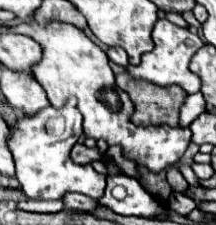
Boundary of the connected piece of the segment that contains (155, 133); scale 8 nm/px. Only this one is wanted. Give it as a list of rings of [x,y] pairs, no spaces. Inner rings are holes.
[[[62,22],[26,24],[16,26],[20,34],[30,36],[42,48],[40,62],[34,64],[32,76],[42,84],[48,100],[54,108],[62,108],[68,96],[78,98],[78,110],[84,116],[84,134],[94,140],[106,140],[108,144],[120,144],[138,166],[146,166],[152,172],[174,166],[190,144],[190,128],[170,126],[136,126],[130,122],[132,102],[124,90],[114,82],[114,72],[108,64],[106,52],[102,52],[80,28]]]

